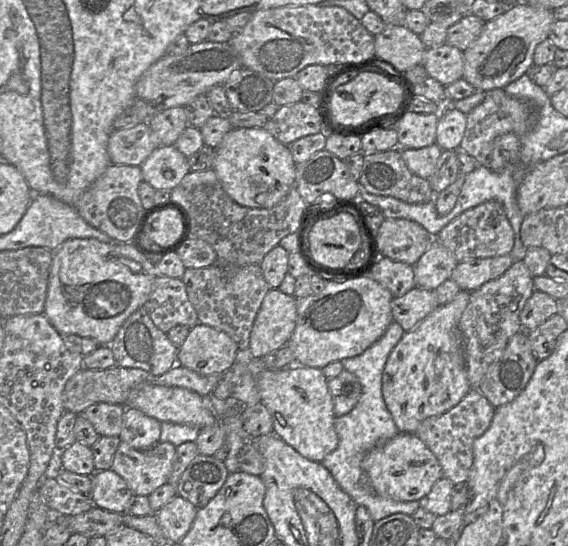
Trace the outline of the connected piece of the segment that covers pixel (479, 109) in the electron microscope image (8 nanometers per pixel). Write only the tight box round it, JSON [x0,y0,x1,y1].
[459,88,538,167]

